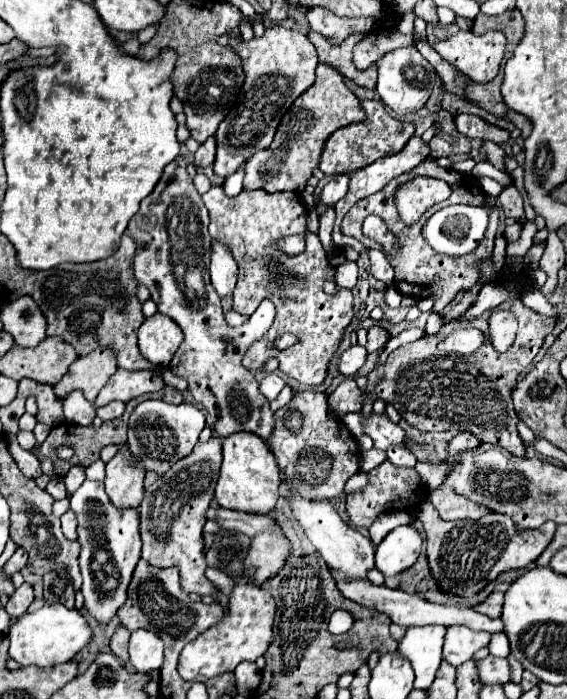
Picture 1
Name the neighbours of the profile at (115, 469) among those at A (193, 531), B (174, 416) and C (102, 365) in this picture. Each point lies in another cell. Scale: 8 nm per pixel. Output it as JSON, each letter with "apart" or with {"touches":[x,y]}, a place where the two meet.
{"A":{"touches":[142,497]},"B":{"touches":[136,456]},"C":"apart"}

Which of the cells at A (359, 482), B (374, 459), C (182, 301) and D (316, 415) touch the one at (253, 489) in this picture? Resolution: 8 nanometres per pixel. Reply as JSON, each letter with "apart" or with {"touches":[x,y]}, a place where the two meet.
{"A":"apart","B":"apart","C":{"touches":[247,431]},"D":{"touches":[274,458]}}

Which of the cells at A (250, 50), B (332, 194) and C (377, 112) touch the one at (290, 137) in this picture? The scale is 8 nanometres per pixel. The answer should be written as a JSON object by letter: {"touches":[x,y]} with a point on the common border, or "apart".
{"A":{"touches":[284,113]},"B":"apart","C":{"touches":[340,127]}}

